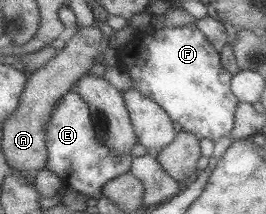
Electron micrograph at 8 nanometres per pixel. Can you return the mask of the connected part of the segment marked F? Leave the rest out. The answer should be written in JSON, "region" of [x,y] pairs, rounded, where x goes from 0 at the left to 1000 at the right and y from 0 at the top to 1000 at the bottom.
{"region":[[[733,112],[564,150],[511,140],[504,178],[440,238],[440,308],[504,383],[496,416],[598,486],[692,612],[805,664],[872,626],[898,481],[865,416],[876,350],[835,313],[827,248]]]}

